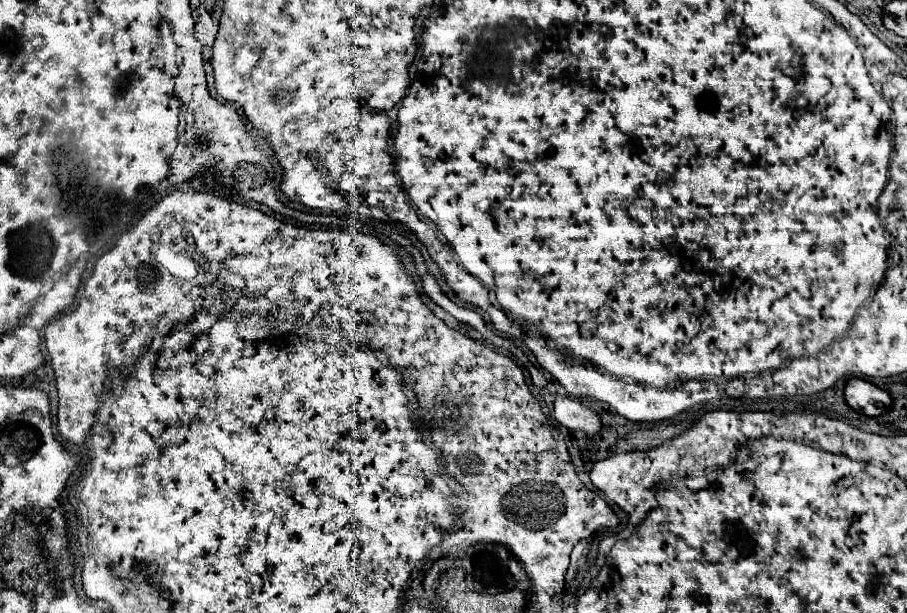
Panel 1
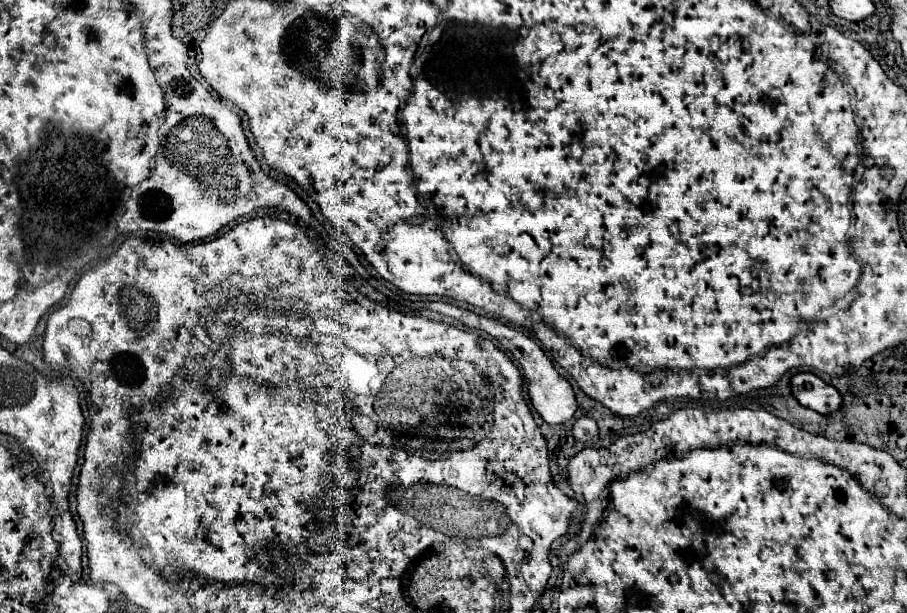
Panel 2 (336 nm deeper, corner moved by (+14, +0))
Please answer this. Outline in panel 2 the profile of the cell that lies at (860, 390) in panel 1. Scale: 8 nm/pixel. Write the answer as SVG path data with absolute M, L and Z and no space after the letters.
M796 373L790 379L790 389L800 405L814 409L822 415L836 411L842 403L840 393L832 385L826 385L820 377L812 373Z

